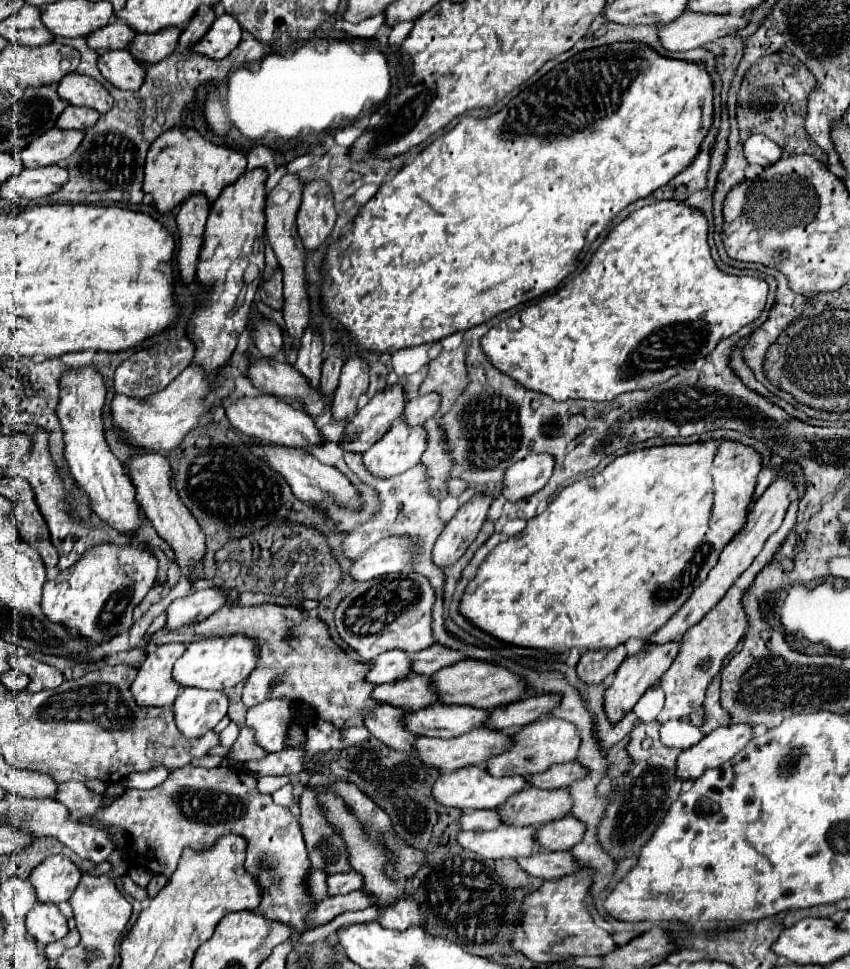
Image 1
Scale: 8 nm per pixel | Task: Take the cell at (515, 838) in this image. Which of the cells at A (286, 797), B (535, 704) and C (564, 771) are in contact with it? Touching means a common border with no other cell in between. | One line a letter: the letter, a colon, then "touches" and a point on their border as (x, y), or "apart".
A: apart
B: apart
C: apart

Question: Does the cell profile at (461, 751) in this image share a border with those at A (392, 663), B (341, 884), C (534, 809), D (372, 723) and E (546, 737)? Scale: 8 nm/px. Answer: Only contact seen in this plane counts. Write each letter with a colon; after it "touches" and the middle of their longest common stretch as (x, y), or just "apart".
A: apart
B: apart
C: apart
D: touches (412, 746)
E: touches (501, 752)

